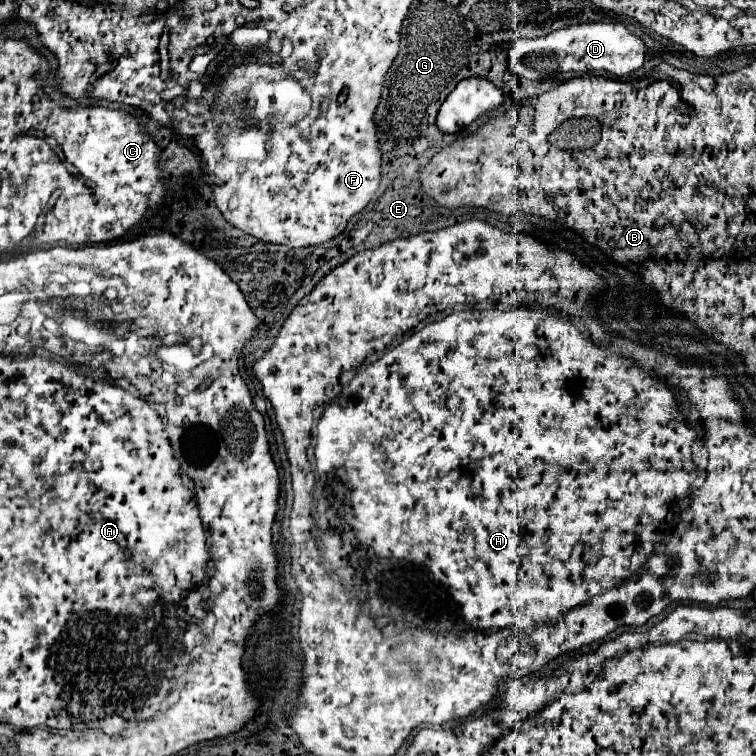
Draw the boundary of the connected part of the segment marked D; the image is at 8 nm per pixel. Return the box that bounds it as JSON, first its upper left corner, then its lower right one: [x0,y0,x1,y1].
[509,22,645,80]

